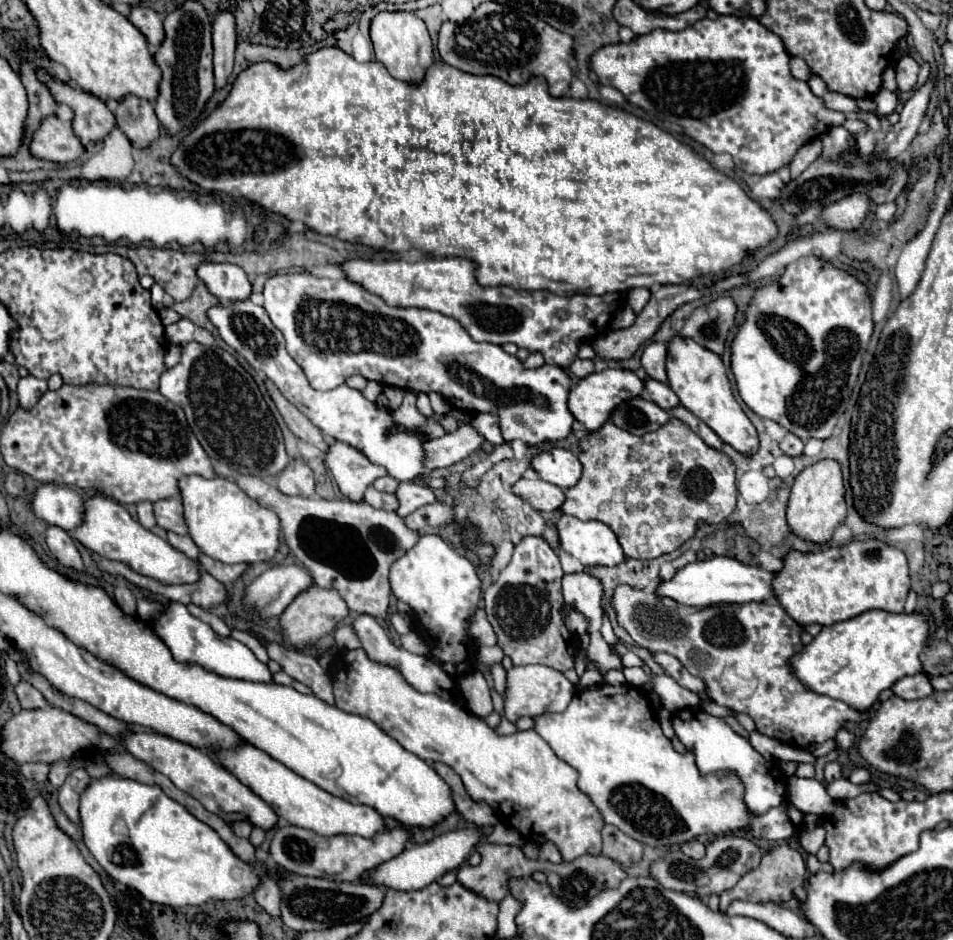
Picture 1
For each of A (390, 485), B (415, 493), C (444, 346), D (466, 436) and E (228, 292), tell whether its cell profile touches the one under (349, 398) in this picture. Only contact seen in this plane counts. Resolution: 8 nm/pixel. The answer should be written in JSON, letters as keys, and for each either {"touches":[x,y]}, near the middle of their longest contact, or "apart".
{"A":{"touches":[392,476]},"B":{"touches":[408,480]},"C":{"touches":[293,358]},"D":{"touches":[424,457]},"E":{"touches":[233,300]}}

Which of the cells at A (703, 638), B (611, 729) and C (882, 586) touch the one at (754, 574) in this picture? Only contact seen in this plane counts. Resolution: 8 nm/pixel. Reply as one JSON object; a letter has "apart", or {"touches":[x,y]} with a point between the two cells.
{"A":{"touches":[709,604]},"B":"apart","C":{"touches":[771,586]}}

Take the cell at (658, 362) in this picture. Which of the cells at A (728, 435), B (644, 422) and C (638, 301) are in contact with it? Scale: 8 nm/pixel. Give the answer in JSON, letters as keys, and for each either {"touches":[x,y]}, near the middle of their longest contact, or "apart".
{"A":{"touches":[665,362]},"B":"apart","C":"apart"}

